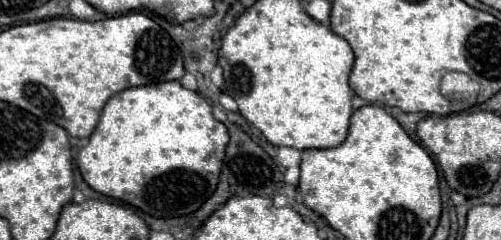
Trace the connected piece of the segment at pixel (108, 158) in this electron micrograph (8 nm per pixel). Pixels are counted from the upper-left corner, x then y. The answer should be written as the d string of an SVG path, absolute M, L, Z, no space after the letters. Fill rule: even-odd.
M173 80L127 88L115 94L105 104L99 124L93 130L87 146L79 150L77 166L83 180L103 196L157 218L187 216L197 212L201 204L215 192L227 142L227 128L213 118L211 104L201 94L191 92Z

